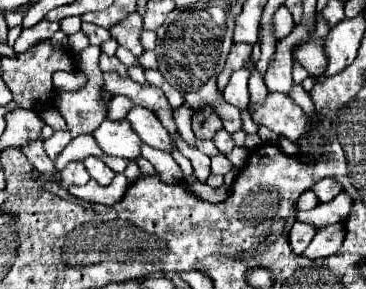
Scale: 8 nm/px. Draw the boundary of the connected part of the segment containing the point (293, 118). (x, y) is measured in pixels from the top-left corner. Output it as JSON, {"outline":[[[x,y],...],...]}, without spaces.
{"outline":[[[269,92],[261,104],[249,102],[249,112],[257,126],[267,126],[275,134],[283,134],[293,142],[297,142],[307,128],[303,110],[299,110],[287,94]]]}

